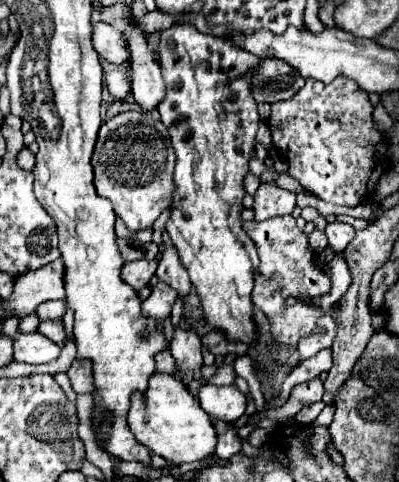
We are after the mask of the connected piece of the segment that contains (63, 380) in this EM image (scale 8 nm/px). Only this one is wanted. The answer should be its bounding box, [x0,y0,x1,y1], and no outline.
[53,373,77,404]

